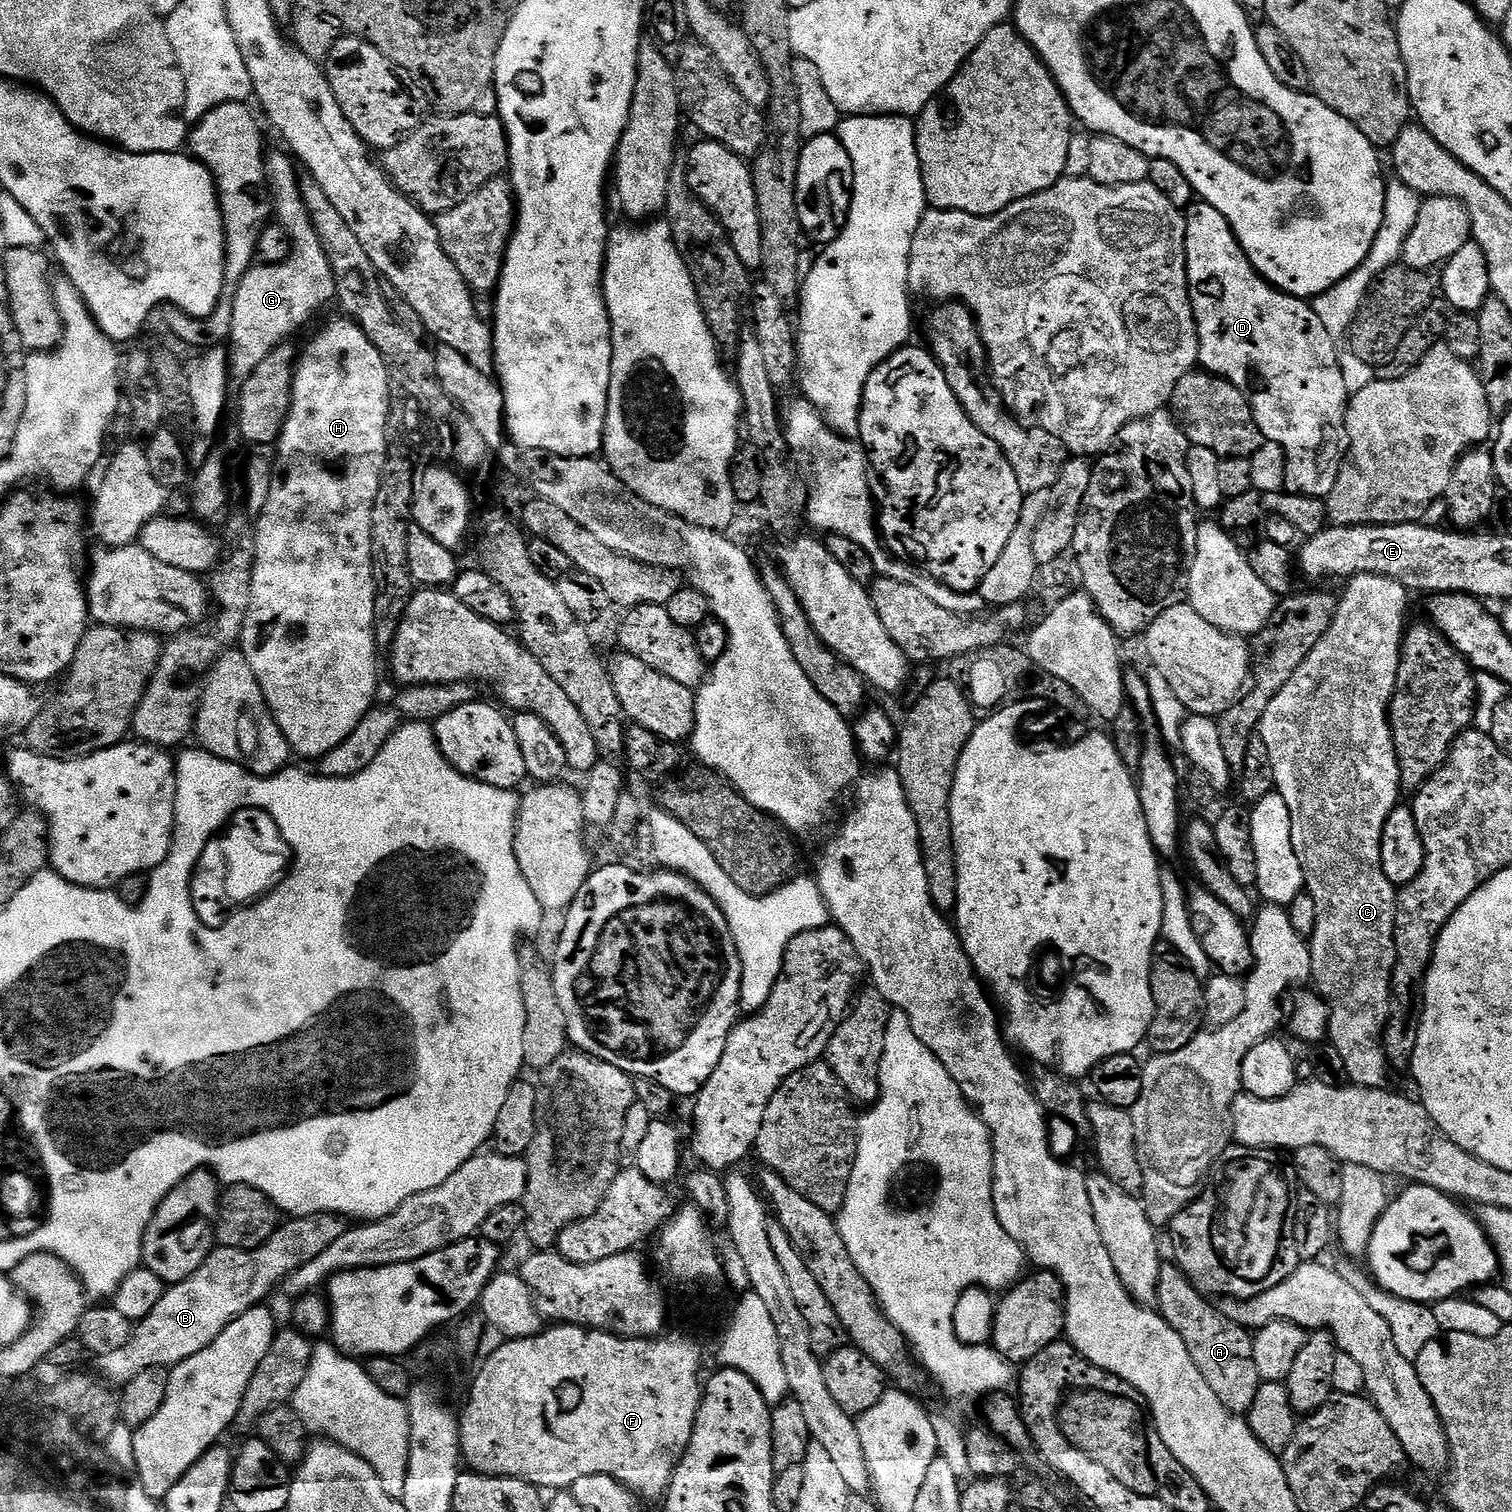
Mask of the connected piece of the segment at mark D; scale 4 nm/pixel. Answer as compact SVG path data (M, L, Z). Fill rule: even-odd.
M1203 202L1193 203L1192 207L1187 209L1184 221L1186 222L1188 293L1194 310L1198 338L1200 339L1199 367L1205 372L1211 372L1213 376L1220 376L1223 380L1228 380L1238 390L1244 392L1249 404L1252 405L1252 413L1258 422L1260 433L1264 436L1264 439L1282 446L1282 450L1286 454L1288 479L1291 487L1302 496L1328 497L1334 490L1334 482L1338 478L1341 466L1344 465L1344 454L1348 450L1348 427L1344 417L1348 414L1350 394L1346 390L1346 382L1342 382L1338 347L1336 348L1337 341L1330 334L1330 330L1326 330L1326 326L1322 326L1322 321L1319 320L1318 314L1314 314L1311 303L1307 299L1281 292L1280 289L1272 287L1268 281L1262 279L1252 269L1250 258L1246 258L1238 238L1232 232L1232 227L1226 222L1226 218L1222 218L1222 214L1218 214L1218 210L1214 210L1214 206Z

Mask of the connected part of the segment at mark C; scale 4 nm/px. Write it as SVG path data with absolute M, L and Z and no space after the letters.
M1358 574L1347 581L1344 588L1344 600L1339 601L1336 617L1330 626L1330 630L1310 650L1308 659L1298 666L1296 673L1278 690L1275 700L1272 701L1271 711L1285 712L1286 715L1296 717L1291 720L1288 716L1275 716L1271 711L1262 714L1258 735L1262 742L1266 742L1266 750L1270 750L1270 766L1274 766L1275 791L1280 793L1280 797L1286 802L1286 810L1290 810L1290 842L1294 846L1294 854L1302 866L1304 875L1304 887L1314 898L1314 906L1318 913L1318 922L1314 926L1310 937L1310 947L1312 949L1312 979L1311 983L1316 984L1315 991L1318 993L1325 1006L1328 1007L1328 1035L1327 1039L1338 1050L1338 1055L1342 1057L1342 1062L1346 1066L1346 1074L1349 1081L1358 1088L1383 1088L1389 1082L1388 1072L1390 1065L1386 1058L1384 1049L1384 1031L1388 1029L1388 1019L1392 1009L1392 971L1396 965L1396 939L1394 930L1396 929L1396 897L1398 895L1397 885L1382 874L1382 826L1386 826L1386 818L1398 807L1396 800L1402 795L1400 786L1400 767L1396 761L1396 747L1392 741L1392 727L1388 725L1388 707L1392 704L1392 695L1396 689L1396 679L1398 678L1398 666L1400 665L1400 649L1404 646L1404 634L1406 623L1404 615L1408 612L1408 599L1410 593L1407 588L1402 586L1394 578L1386 578L1378 574Z

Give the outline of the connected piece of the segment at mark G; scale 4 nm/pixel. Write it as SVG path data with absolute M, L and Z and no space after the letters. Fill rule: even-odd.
M287 151L267 153L264 179L270 197L274 220L292 243L288 257L281 264L257 263L242 278L232 303L232 321L226 341L228 374L233 381L243 382L254 374L266 354L285 343L315 312L336 300L336 279L330 270L330 258L322 250L322 242L312 226L306 202L300 193L301 177L296 177L297 165Z

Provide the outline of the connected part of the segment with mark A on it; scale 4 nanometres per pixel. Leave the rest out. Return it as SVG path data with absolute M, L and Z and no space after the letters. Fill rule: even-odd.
M1172 1262L1160 1265L1156 1301L1160 1315L1178 1330L1182 1342L1186 1342L1190 1350L1190 1358L1194 1358L1194 1366L1198 1366L1202 1378L1206 1378L1206 1386L1218 1394L1222 1406L1237 1414L1251 1412L1262 1381L1252 1357L1253 1337L1249 1329L1230 1322L1230 1318L1226 1318L1209 1297L1197 1290L1188 1281L1188 1275Z

